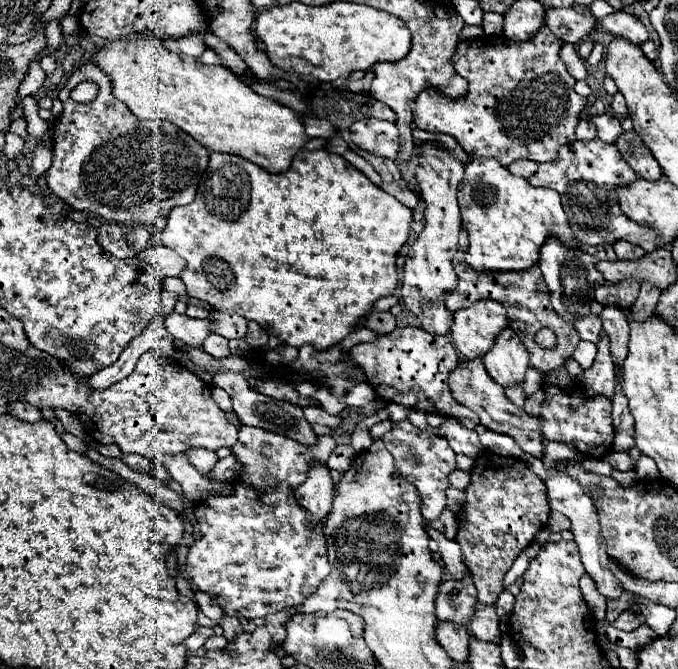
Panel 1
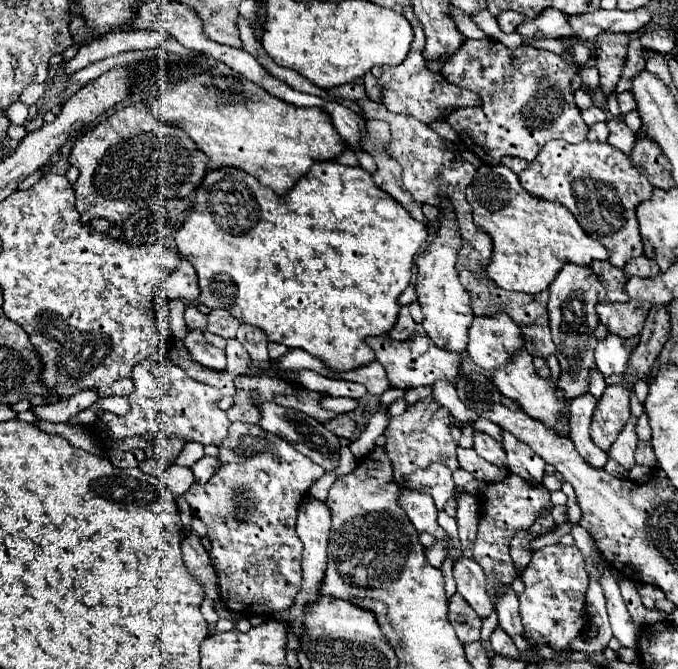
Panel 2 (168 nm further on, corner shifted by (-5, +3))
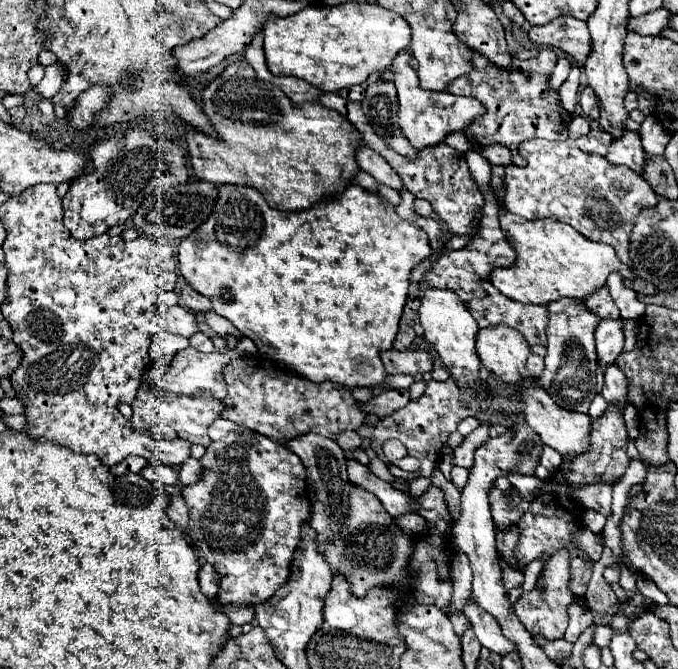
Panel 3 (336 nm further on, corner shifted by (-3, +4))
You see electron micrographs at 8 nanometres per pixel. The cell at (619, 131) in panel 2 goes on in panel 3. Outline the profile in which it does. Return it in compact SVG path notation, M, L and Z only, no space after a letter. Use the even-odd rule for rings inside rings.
M625 131L625 135L621 135L619 139L613 139L607 159L615 165L627 165L633 171L641 173L645 161L645 149L641 145L639 135L633 131Z

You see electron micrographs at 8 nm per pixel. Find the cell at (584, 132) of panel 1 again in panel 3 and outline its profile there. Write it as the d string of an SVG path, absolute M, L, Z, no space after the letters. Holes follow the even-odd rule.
M595 127L589 131L589 135L577 139L577 147L585 153L597 153L597 155L607 155L607 145L611 143L611 135L603 131L601 127Z

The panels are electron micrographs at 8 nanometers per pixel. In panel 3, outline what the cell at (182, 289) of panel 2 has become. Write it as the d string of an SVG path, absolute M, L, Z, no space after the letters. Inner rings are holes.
M185 283L185 285L181 287L179 295L181 295L181 303L183 303L185 307L189 307L191 311L197 311L197 313L211 311L211 301L209 301L205 295L199 295L197 291L193 291L191 285Z

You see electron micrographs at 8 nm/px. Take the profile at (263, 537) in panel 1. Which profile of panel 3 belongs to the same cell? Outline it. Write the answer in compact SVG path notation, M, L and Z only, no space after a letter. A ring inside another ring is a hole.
M215 419L215 423L211 423L209 427L209 437L211 437L211 445L207 447L207 453L205 457L201 459L201 465L203 465L203 479L197 481L195 485L189 485L189 487L183 487L181 489L181 495L189 507L189 535L193 537L193 543L199 547L199 553L201 557L211 563L215 567L215 571L219 573L219 593L217 593L217 603L221 605L259 605L263 601L267 601L289 577L289 567L291 567L291 559L293 559L293 553L295 553L295 547L299 543L299 531L301 531L301 525L305 521L311 519L311 501L307 497L307 481L305 481L305 467L303 467L303 461L299 461L299 457L289 451L285 445L281 443L275 443L271 439L267 439L265 435L259 435L247 427L239 427L227 419Z

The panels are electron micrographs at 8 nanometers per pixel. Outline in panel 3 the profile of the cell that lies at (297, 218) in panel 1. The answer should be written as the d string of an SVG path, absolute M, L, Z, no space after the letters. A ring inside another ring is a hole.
M355 183L341 195L321 199L303 211L271 209L253 187L217 187L219 199L207 223L179 243L179 271L185 281L209 297L215 313L229 319L241 335L251 337L259 353L285 363L305 379L335 381L349 389L383 383L387 373L379 351L389 349L397 335L411 269L431 255L427 233L401 219L387 199Z

